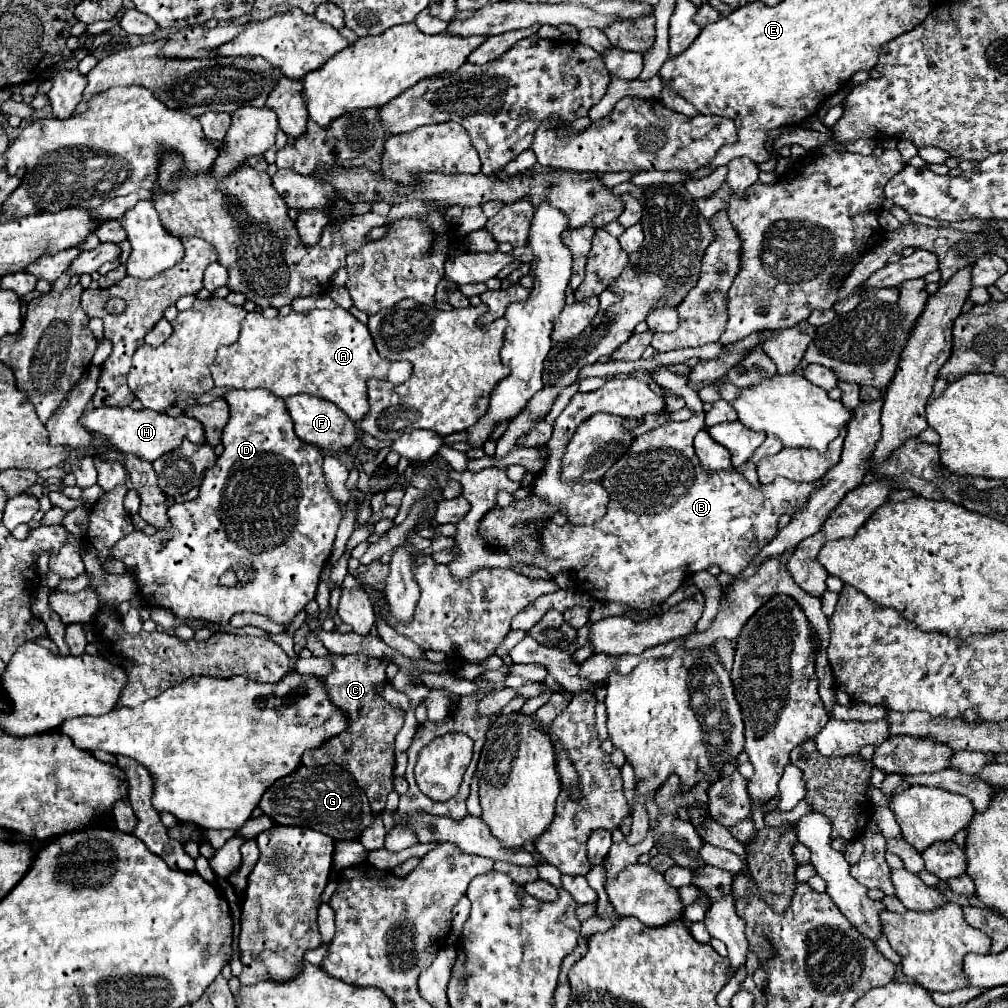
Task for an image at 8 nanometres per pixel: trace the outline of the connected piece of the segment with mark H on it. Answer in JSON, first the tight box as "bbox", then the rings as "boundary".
{"bbox":[80,406,204,462],"boundary":[[[102,406],[102,408],[94,408],[94,410],[86,412],[80,418],[80,424],[86,430],[90,430],[92,434],[104,436],[122,454],[134,454],[134,456],[148,460],[148,462],[154,462],[164,452],[178,448],[184,438],[188,438],[190,442],[196,442],[196,444],[204,442],[204,430],[202,430],[202,424],[198,424],[198,420],[188,418],[188,416],[172,418],[172,416],[166,416],[162,412],[154,412],[154,410],[146,410],[146,408],[134,410],[134,408]]]}

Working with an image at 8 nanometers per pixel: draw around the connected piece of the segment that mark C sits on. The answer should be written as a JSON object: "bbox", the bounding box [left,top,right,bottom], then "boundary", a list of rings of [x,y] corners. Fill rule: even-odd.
{"bbox":[302,634,404,812],"boundary":[[[314,634],[306,636],[306,648],[318,658],[332,660],[334,664],[332,674],[322,676],[320,682],[324,684],[330,696],[330,702],[342,712],[346,712],[344,716],[346,716],[348,728],[332,736],[330,740],[326,740],[322,746],[306,750],[302,754],[302,764],[306,766],[320,766],[328,762],[342,764],[356,778],[356,782],[364,788],[364,792],[368,794],[370,806],[374,808],[374,812],[378,812],[386,806],[386,796],[394,788],[392,784],[394,780],[394,774],[392,774],[394,772],[394,738],[404,724],[404,712],[392,708],[376,690],[378,686],[384,686],[388,682],[386,672],[384,672],[388,664],[382,664],[382,660],[370,660],[370,656],[330,654],[326,648],[322,648],[322,644],[318,644],[318,640],[314,640]]]}

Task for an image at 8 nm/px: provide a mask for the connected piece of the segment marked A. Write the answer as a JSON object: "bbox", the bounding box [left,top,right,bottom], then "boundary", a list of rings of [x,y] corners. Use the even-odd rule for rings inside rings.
{"bbox":[210,308,412,422],"boundary":[[[314,308],[272,320],[264,318],[260,312],[248,312],[242,320],[238,342],[218,348],[210,372],[214,384],[224,388],[266,388],[280,398],[302,392],[314,394],[334,402],[356,422],[366,414],[366,380],[380,378],[402,384],[412,376],[412,364],[382,360],[368,328],[348,310]]]}

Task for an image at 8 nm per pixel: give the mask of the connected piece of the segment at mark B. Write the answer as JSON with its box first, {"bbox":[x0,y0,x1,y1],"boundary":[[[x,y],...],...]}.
{"bbox":[506,366,818,610],"boundary":[[[656,366],[652,374],[660,388],[684,398],[686,406],[696,410],[696,416],[686,422],[672,422],[666,428],[654,428],[634,440],[630,452],[626,452],[626,456],[622,456],[618,464],[614,464],[614,468],[610,468],[610,472],[606,472],[600,480],[610,492],[608,512],[602,520],[590,526],[574,526],[568,522],[558,526],[548,520],[530,520],[524,528],[538,540],[540,550],[536,554],[522,552],[516,546],[506,550],[506,554],[518,564],[542,568],[552,578],[564,570],[572,572],[580,590],[600,602],[626,602],[638,610],[664,602],[682,584],[682,580],[700,570],[708,570],[710,566],[718,566],[730,576],[740,572],[746,560],[750,560],[754,552],[778,534],[778,518],[782,514],[792,516],[798,508],[802,508],[806,496],[818,488],[818,484],[794,484],[790,480],[776,480],[774,484],[754,488],[736,470],[722,472],[722,476],[706,474],[694,452],[694,436],[704,428],[704,412],[698,392],[688,386],[688,376],[670,370],[670,366]]]}

